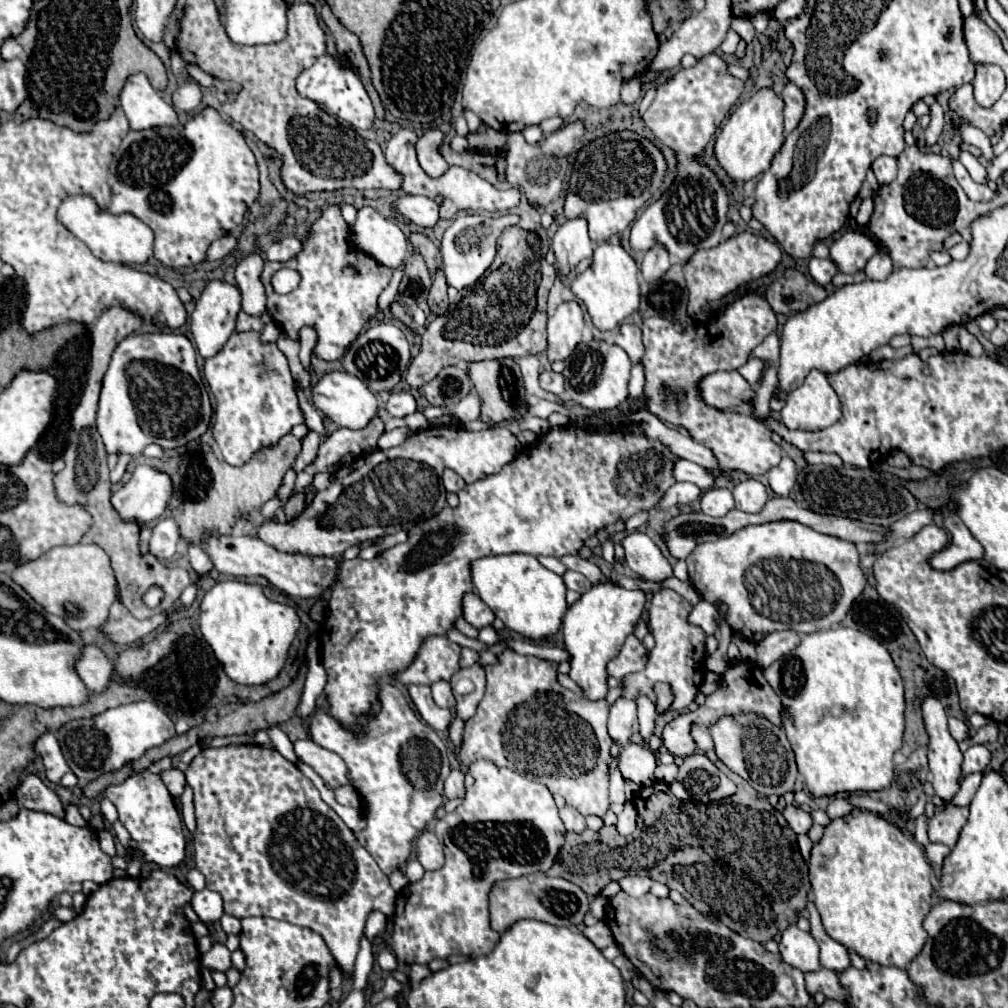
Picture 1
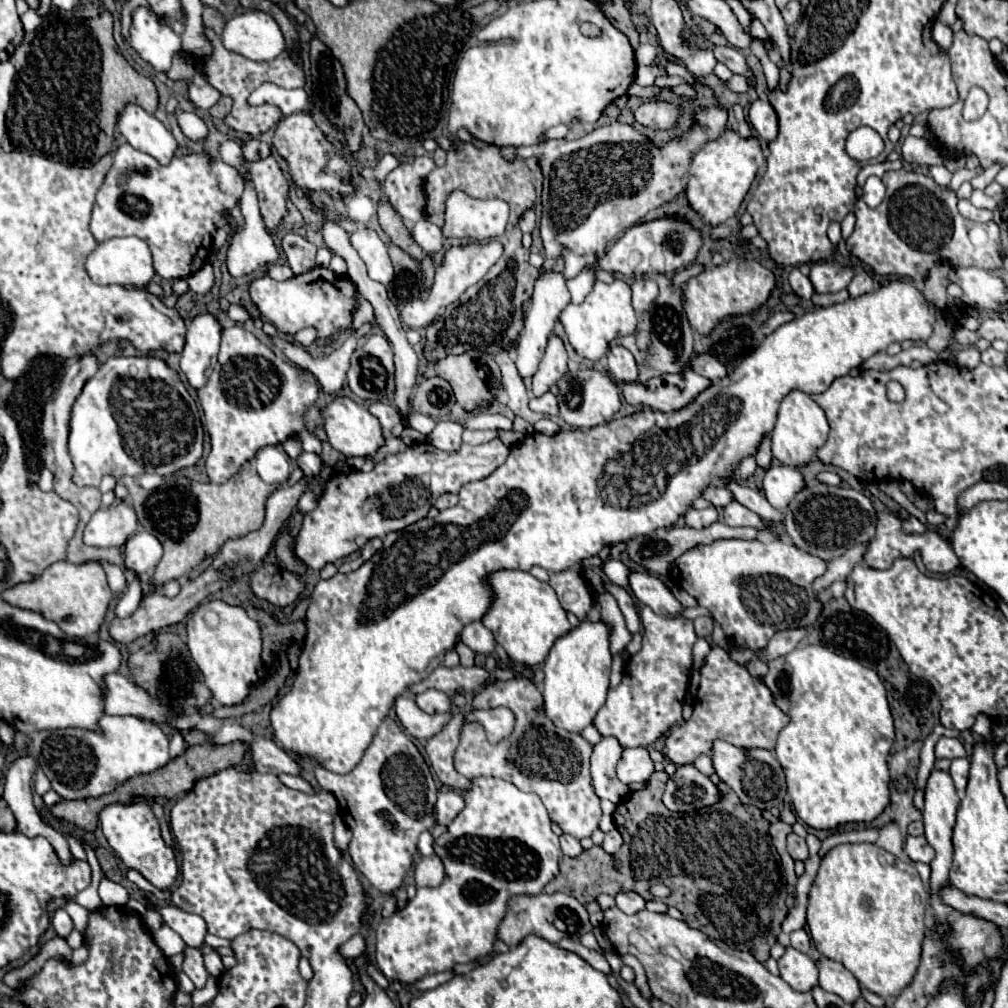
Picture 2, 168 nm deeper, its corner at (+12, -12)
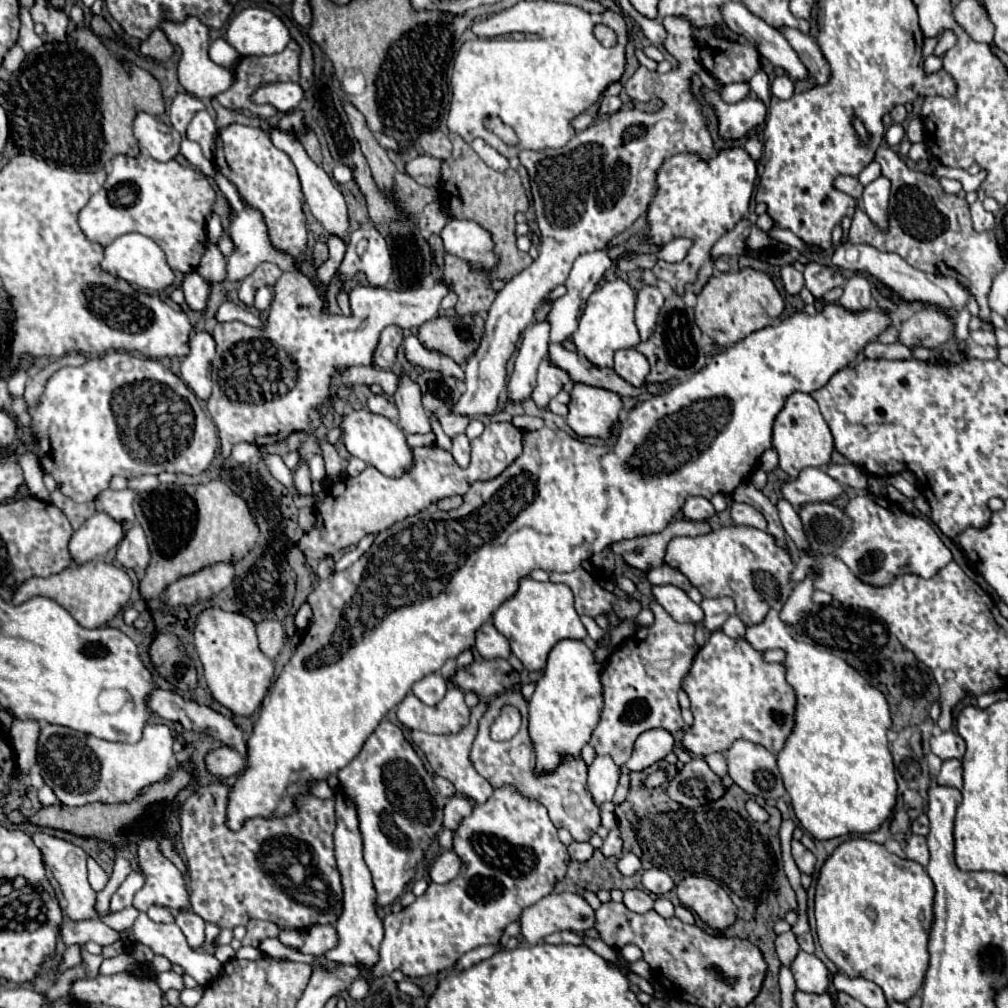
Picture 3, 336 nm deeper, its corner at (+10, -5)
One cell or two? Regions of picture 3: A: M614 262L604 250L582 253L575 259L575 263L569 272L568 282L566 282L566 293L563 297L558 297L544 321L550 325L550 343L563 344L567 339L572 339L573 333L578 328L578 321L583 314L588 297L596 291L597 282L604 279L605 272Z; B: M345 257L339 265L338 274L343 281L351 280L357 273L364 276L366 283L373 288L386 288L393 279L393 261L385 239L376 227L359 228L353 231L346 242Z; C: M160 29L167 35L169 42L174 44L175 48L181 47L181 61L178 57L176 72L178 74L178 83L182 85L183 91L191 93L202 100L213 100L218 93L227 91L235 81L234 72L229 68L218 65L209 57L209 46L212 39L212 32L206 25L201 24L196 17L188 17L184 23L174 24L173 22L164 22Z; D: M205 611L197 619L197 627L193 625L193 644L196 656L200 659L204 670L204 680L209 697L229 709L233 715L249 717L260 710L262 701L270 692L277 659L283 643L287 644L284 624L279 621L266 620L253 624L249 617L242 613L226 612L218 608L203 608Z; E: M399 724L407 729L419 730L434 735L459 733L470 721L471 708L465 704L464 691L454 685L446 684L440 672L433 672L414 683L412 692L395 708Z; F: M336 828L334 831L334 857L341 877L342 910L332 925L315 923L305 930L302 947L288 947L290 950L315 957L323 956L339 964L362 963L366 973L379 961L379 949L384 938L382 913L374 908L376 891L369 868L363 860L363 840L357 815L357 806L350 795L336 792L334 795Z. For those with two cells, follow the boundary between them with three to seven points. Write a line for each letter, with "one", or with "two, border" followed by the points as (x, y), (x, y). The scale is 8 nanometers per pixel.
A: one
B: one
C: one
D: two, border (256, 624), (255, 632), (259, 647), (276, 661)
E: two, border (447, 686), (444, 695), (436, 703), (422, 702), (412, 692)
F: two, border (332, 925), (336, 943), (321, 955)

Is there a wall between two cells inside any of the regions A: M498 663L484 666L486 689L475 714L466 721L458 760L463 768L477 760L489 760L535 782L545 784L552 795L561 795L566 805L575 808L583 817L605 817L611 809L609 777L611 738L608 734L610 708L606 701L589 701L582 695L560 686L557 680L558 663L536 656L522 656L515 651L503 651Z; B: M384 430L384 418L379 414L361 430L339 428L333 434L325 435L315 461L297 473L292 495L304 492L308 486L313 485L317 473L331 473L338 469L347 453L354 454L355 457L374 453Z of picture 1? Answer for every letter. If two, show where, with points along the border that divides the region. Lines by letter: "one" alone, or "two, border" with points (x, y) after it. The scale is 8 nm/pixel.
A: one
B: one

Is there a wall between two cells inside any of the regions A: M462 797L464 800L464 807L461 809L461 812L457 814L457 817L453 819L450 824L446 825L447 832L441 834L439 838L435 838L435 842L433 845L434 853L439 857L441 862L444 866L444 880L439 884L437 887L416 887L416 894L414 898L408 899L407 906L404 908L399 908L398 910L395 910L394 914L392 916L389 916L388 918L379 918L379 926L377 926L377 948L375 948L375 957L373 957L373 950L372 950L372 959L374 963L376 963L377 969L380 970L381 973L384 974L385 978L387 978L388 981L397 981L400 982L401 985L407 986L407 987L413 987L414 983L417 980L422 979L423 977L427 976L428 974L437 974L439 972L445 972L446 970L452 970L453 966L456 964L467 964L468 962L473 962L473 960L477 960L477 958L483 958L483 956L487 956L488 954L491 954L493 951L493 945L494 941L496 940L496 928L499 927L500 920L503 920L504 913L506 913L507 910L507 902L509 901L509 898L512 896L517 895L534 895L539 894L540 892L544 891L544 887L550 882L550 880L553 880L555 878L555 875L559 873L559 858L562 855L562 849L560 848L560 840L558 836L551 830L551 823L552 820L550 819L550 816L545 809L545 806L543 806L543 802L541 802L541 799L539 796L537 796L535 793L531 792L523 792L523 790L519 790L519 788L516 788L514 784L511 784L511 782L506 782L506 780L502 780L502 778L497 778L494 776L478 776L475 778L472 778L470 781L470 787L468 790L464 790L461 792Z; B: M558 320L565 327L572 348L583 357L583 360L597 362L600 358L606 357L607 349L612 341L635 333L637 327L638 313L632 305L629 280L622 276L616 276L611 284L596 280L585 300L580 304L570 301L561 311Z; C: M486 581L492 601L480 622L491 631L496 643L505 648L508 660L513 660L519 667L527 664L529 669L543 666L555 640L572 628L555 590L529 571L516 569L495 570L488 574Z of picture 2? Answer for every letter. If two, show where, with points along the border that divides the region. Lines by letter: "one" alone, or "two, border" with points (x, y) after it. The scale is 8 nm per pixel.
A: one
B: one
C: one

